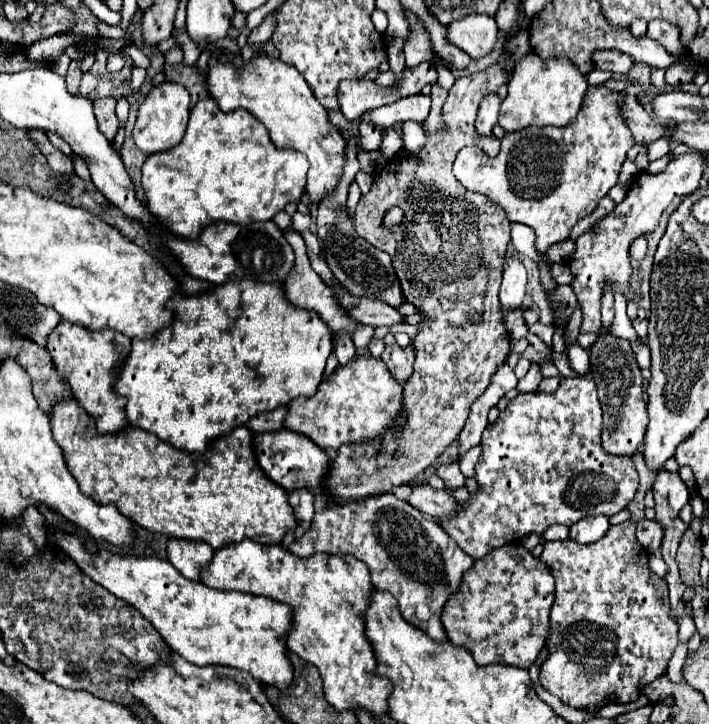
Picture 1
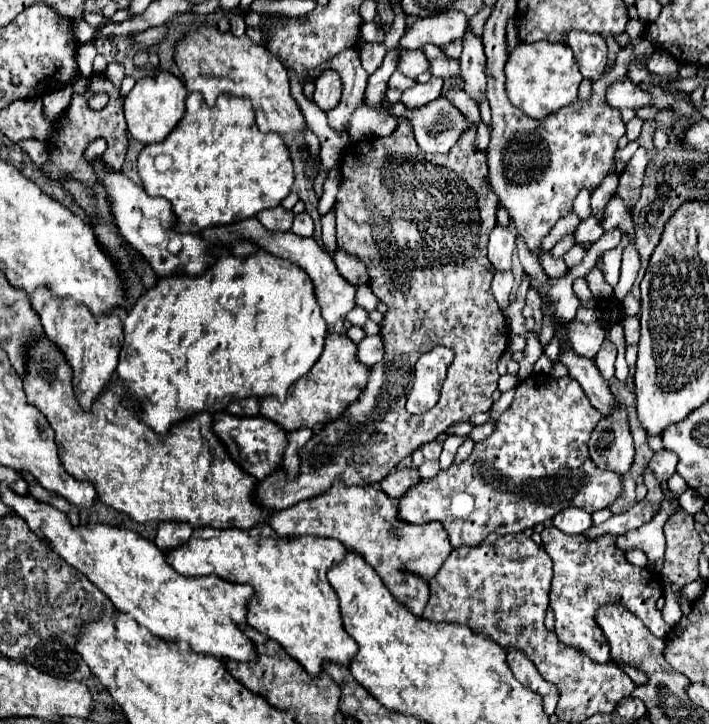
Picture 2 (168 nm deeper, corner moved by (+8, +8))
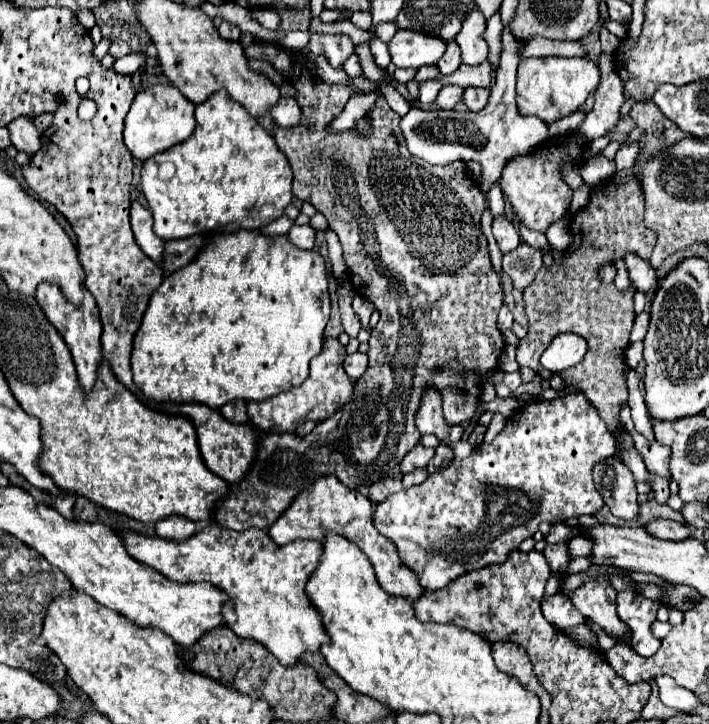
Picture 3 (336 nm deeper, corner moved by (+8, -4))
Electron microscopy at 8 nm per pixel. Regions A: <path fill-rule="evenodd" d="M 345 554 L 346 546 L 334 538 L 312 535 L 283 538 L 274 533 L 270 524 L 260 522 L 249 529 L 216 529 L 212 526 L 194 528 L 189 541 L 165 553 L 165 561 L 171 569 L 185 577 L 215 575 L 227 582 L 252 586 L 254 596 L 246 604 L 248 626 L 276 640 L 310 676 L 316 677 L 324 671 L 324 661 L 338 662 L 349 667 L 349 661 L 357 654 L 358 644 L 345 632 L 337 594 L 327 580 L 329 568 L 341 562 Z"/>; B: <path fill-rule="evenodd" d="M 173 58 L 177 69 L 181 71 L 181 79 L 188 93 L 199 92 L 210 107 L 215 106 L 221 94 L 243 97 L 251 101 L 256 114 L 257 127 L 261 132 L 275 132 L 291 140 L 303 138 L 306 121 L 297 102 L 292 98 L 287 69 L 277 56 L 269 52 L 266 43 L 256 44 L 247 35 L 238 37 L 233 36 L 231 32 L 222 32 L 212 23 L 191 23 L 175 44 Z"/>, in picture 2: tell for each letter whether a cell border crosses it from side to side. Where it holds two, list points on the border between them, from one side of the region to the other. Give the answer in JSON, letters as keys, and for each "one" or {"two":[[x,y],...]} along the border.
{"A":"one","B":"one"}

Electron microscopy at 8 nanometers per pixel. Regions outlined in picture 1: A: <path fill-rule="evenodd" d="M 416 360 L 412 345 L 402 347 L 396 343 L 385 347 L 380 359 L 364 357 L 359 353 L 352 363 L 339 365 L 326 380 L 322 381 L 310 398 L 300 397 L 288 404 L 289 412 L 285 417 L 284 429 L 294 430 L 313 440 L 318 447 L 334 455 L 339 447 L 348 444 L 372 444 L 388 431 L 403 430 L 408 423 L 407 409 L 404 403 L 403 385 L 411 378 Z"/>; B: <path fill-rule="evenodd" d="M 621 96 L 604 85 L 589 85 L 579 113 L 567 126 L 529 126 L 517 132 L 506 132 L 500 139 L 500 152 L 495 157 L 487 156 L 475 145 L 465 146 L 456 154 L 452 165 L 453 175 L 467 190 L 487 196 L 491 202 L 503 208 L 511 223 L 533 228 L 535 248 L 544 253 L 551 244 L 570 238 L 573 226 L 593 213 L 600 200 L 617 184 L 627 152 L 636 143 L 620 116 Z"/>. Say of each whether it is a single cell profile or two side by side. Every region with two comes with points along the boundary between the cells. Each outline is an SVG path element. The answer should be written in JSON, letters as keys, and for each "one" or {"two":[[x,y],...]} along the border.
{"A":{"two":[[380,358],[389,373],[402,385]]},"B":"one"}

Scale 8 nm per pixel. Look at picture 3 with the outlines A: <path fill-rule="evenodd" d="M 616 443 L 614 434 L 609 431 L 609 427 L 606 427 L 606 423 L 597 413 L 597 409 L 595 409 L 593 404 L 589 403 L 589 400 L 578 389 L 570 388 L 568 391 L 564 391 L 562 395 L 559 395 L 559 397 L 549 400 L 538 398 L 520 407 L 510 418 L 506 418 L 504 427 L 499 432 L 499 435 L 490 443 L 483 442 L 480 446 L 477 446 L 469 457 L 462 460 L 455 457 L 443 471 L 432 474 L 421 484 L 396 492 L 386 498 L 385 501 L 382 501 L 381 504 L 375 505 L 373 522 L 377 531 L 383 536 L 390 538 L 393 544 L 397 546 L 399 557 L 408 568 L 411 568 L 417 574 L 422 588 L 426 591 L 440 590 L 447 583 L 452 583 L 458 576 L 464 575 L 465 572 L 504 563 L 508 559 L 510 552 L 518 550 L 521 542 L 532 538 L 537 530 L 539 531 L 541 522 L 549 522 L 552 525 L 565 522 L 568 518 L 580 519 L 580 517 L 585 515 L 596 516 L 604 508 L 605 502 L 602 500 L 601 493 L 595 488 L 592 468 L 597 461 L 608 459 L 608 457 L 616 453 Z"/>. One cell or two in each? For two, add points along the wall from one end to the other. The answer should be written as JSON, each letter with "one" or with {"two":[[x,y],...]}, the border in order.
{"A":"one"}

